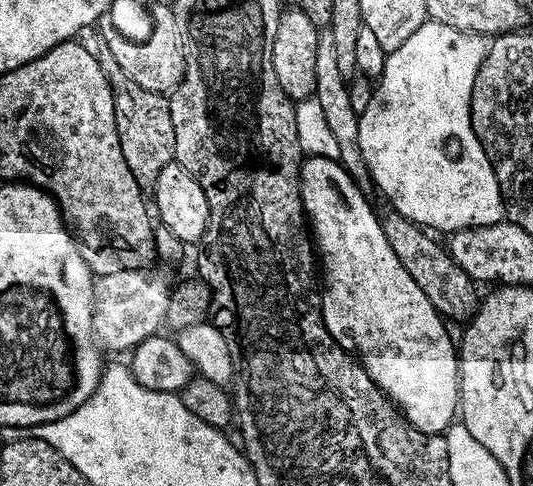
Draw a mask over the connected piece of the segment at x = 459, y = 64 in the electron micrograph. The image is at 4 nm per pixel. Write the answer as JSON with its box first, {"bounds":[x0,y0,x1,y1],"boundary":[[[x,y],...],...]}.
{"bounds":[359,18,505,233],"boundary":[[[428,18],[421,30],[397,46],[397,50],[387,53],[383,75],[374,85],[369,106],[359,113],[359,145],[372,185],[383,191],[394,211],[436,233],[487,227],[505,216],[495,171],[471,125],[473,82],[488,47],[480,33],[462,32]]]}

